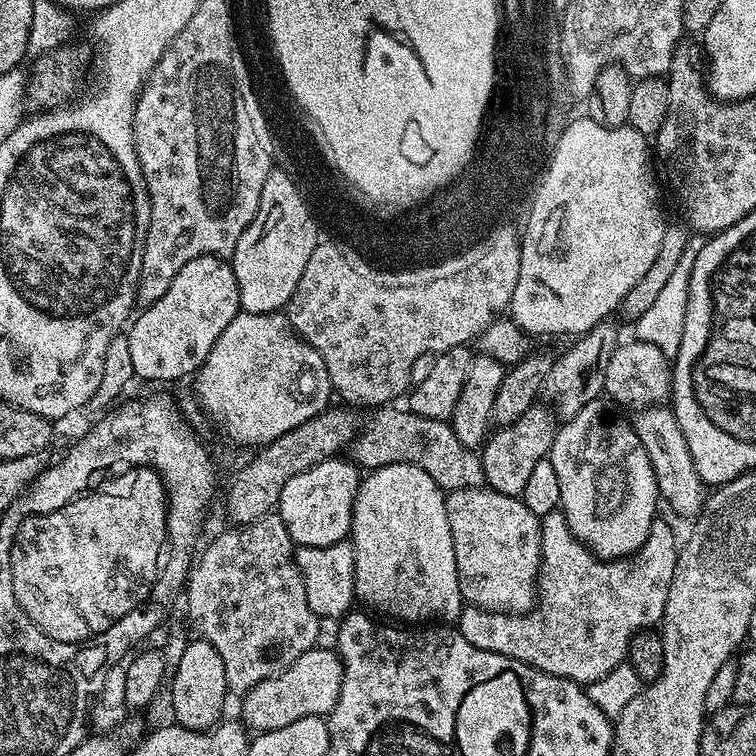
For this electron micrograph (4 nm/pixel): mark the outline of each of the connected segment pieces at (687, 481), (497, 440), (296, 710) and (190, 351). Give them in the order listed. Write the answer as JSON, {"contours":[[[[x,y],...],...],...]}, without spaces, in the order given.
{"contours":[[[[671,407],[641,408],[633,416],[636,417],[631,417],[630,423],[638,434],[638,442],[642,442],[642,446],[650,458],[650,466],[654,470],[656,485],[660,491],[660,500],[668,503],[680,516],[689,516],[689,518],[699,516],[704,509],[706,485],[704,479],[698,474],[698,470],[694,470],[694,458],[690,458],[690,446],[686,446],[686,437],[682,434],[682,426],[678,426],[678,418],[673,414]]],[[[537,402],[518,422],[510,422],[505,428],[497,427],[479,449],[478,455],[484,471],[487,487],[498,494],[523,497],[526,481],[534,471],[534,465],[542,462],[552,449],[556,437],[558,417],[551,407]]],[[[314,647],[306,650],[306,654],[286,670],[258,682],[258,686],[243,693],[239,719],[245,729],[259,734],[282,730],[282,726],[290,726],[290,722],[298,722],[298,718],[327,717],[338,702],[343,677],[344,667],[333,649]]],[[[203,256],[186,262],[178,270],[178,278],[170,282],[170,290],[158,302],[147,305],[127,329],[136,376],[144,380],[180,380],[199,372],[214,342],[218,342],[218,334],[230,326],[239,311],[238,282],[227,259]]]]}

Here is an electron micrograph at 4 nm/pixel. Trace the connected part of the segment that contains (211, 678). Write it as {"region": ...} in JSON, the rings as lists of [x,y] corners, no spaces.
{"region":[[[202,638],[189,639],[178,666],[171,673],[170,681],[174,692],[176,723],[180,727],[207,732],[221,723],[225,715],[224,699],[229,699],[230,693],[226,682],[226,666],[222,666],[222,657],[218,655],[218,650],[214,650],[214,646],[210,646],[210,642]]]}

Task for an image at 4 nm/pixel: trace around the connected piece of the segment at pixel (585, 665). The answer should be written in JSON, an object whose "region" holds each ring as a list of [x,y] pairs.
{"region":[[[557,510],[540,517],[540,537],[542,554],[540,573],[536,575],[538,599],[535,605],[523,614],[517,614],[468,604],[461,607],[458,627],[462,638],[478,646],[478,650],[506,654],[506,658],[514,658],[546,674],[587,686],[627,661],[628,647],[636,633],[651,629],[663,620],[666,598],[670,594],[670,578],[674,578],[678,555],[676,532],[664,518],[658,518],[650,526],[650,534],[638,551],[620,560],[602,560],[572,533],[563,511]]]}

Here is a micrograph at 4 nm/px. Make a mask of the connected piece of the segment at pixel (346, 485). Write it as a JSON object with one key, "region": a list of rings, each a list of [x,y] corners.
{"region":[[[348,458],[318,462],[318,466],[310,466],[294,474],[294,478],[282,486],[278,505],[278,515],[282,518],[293,545],[301,548],[334,546],[339,540],[348,540],[352,530],[352,507],[361,479],[361,469]]]}

